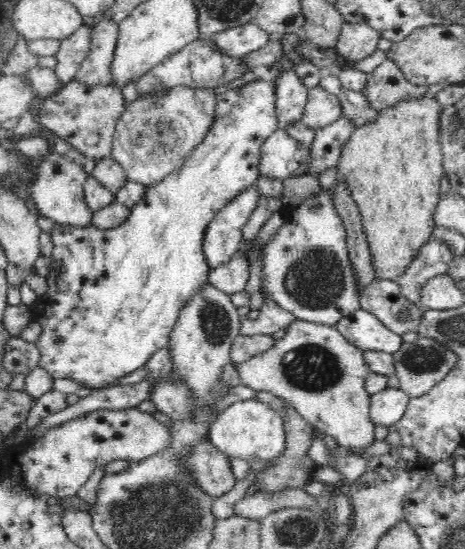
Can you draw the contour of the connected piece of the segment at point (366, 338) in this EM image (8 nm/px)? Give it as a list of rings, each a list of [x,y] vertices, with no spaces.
[[[362,309],[344,317],[336,329],[362,352],[378,351],[393,355],[403,345],[400,335],[390,331],[374,314]]]

